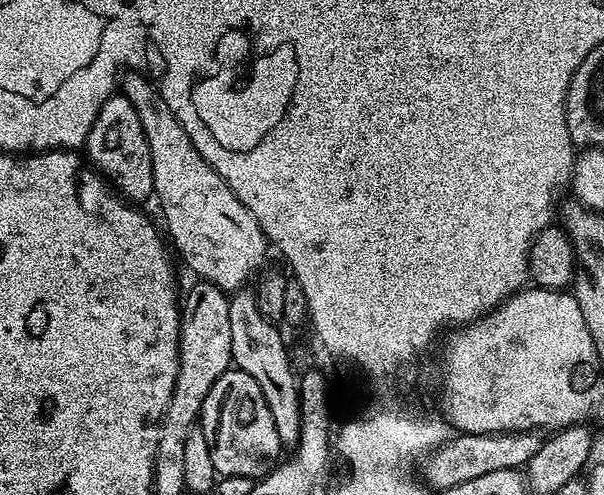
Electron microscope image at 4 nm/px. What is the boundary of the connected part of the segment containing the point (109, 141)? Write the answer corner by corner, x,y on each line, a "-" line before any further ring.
113,95
106,99
106,103
102,103
102,111
98,111
98,119
94,119
94,127
90,127
88,132
87,149
87,160
129,202
144,203
140,201
153,196
154,167
150,161
150,143
146,143
142,122
130,99
123,95

